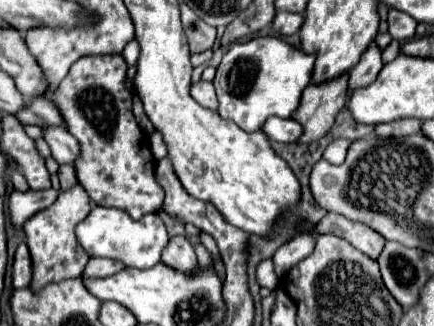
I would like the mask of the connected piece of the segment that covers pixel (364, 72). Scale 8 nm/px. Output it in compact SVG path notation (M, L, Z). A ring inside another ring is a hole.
M371 42L371 46L363 52L363 58L359 60L359 66L355 66L355 70L351 70L349 74L349 94L353 88L371 84L381 68L383 68L381 48L377 46L377 42Z

